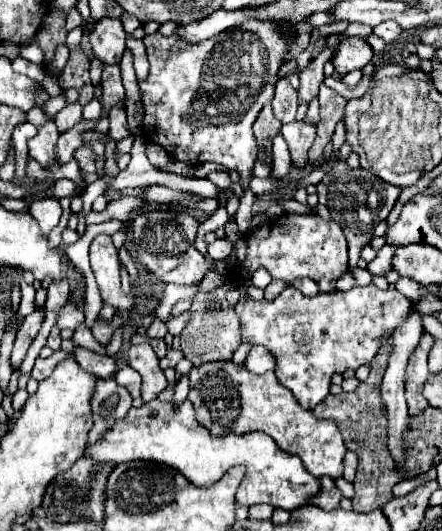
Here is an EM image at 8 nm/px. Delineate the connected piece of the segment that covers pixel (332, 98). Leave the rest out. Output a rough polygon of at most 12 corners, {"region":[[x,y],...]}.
{"region":[[320,86],[320,120],[308,162],[316,164],[342,120],[346,98]]}

